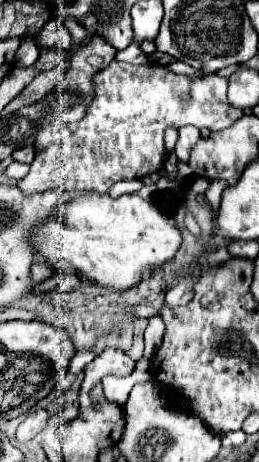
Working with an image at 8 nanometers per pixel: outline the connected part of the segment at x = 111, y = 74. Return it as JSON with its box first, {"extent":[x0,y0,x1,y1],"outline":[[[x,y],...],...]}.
{"extent":[17,60,243,196],"outline":[[[113,60],[107,68],[99,70],[93,76],[93,100],[87,104],[85,118],[79,122],[63,122],[61,119],[62,98],[64,92],[60,87],[52,90],[53,100],[49,102],[49,109],[45,110],[43,122],[37,130],[37,144],[49,144],[43,152],[37,152],[35,160],[31,162],[29,174],[17,182],[17,186],[29,192],[41,190],[61,190],[65,196],[77,196],[85,192],[99,192],[105,194],[115,182],[125,178],[143,178],[163,168],[165,160],[165,146],[163,146],[163,132],[167,128],[179,128],[185,124],[193,124],[197,128],[223,130],[231,126],[237,118],[243,116],[243,110],[233,108],[227,102],[227,78],[203,78],[199,82],[169,72],[165,66],[133,66],[127,62]]]}

